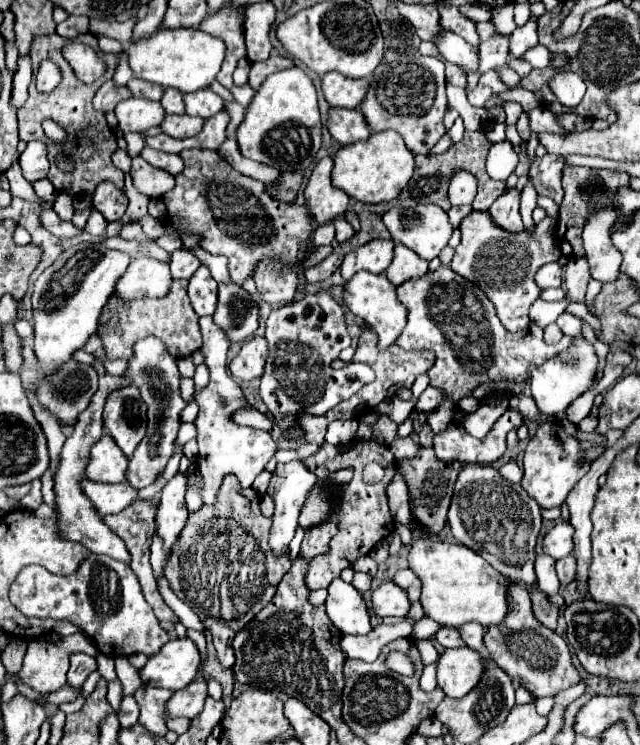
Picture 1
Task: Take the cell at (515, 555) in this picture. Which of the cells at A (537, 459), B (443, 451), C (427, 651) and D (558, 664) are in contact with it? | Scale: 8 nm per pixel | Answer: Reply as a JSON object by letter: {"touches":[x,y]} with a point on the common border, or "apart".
{"A":{"touches":[530,496]},"B":{"touches":[481,465]},"C":"apart","D":{"touches":[519,583]}}

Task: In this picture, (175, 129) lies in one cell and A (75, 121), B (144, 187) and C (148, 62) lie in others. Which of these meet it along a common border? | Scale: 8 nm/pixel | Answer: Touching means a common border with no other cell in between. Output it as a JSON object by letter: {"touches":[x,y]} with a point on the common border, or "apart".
{"A":"apart","B":"apart","C":"apart"}

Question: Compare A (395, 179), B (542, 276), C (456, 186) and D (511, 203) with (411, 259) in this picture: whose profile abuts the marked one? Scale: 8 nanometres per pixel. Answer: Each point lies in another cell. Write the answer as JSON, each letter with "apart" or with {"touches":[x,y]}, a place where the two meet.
{"A":"apart","B":"apart","C":"apart","D":"apart"}

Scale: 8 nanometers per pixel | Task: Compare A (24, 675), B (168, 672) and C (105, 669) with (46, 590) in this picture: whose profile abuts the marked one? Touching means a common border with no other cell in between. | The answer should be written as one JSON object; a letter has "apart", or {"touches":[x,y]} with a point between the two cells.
{"A":{"touches":[91,639]},"B":{"touches":[160,648]},"C":{"touches":[107,655]}}

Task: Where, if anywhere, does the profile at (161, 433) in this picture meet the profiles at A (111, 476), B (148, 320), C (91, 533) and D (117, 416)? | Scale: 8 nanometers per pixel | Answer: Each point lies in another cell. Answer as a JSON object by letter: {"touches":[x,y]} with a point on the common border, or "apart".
{"A":{"touches":[127,470]},"B":{"touches":[157,338]},"C":{"touches":[128,379]},"D":{"touches":[146,417]}}

